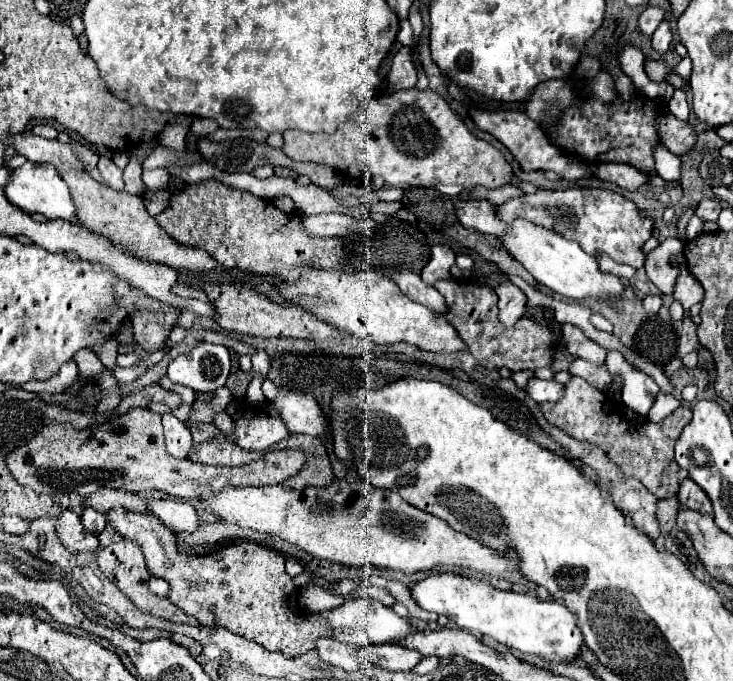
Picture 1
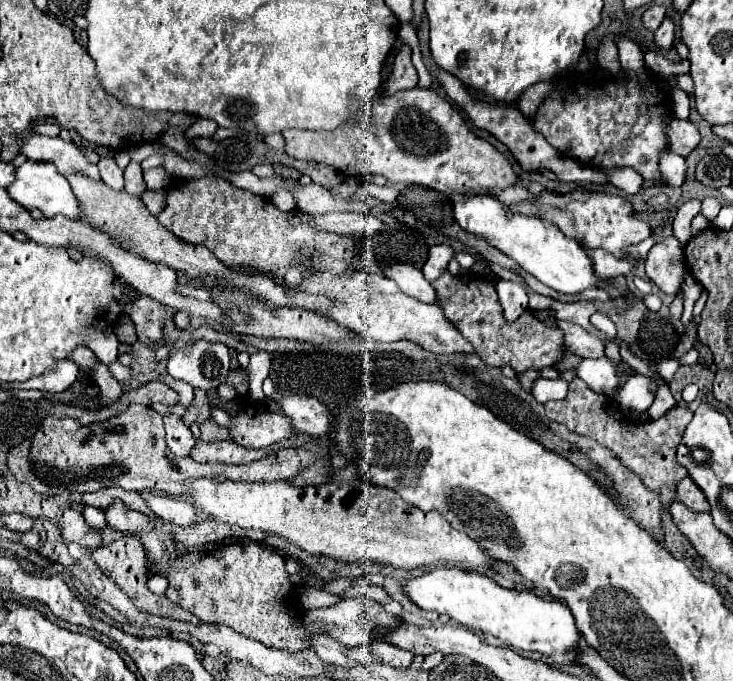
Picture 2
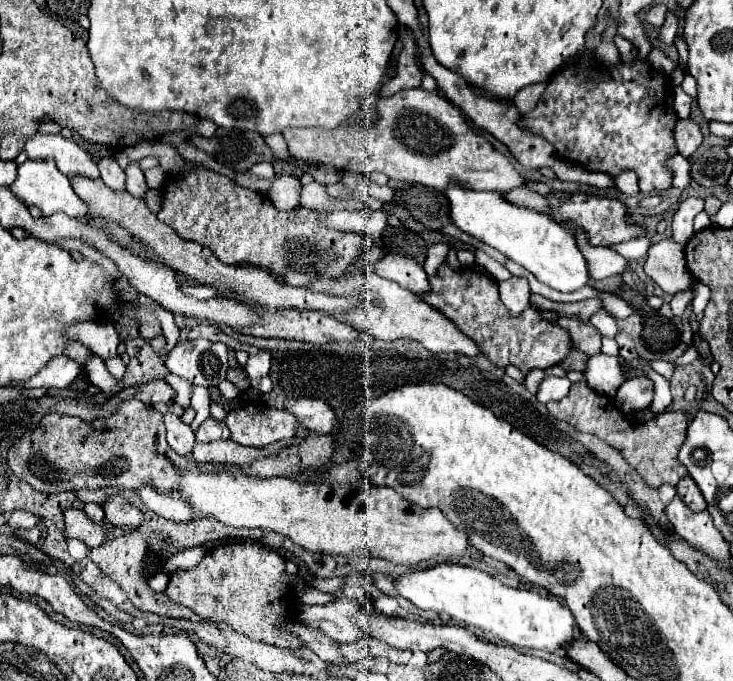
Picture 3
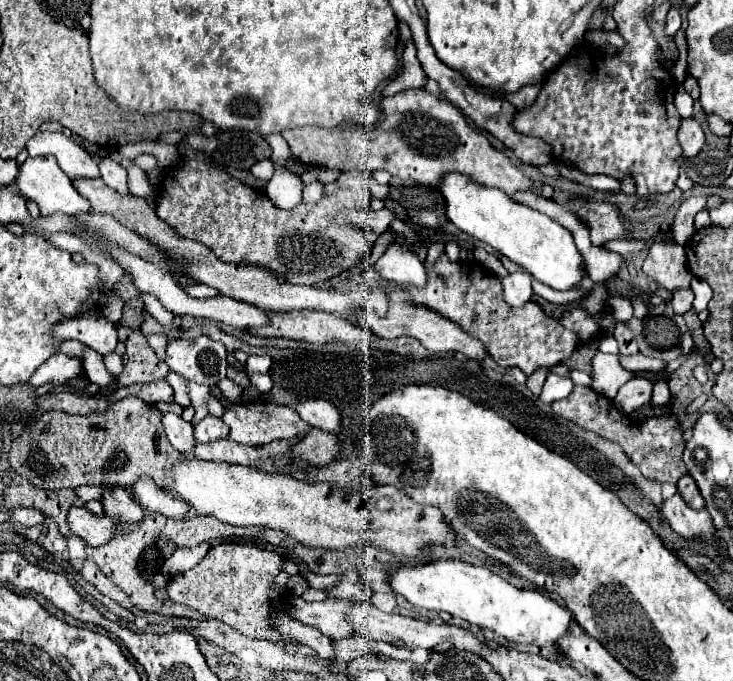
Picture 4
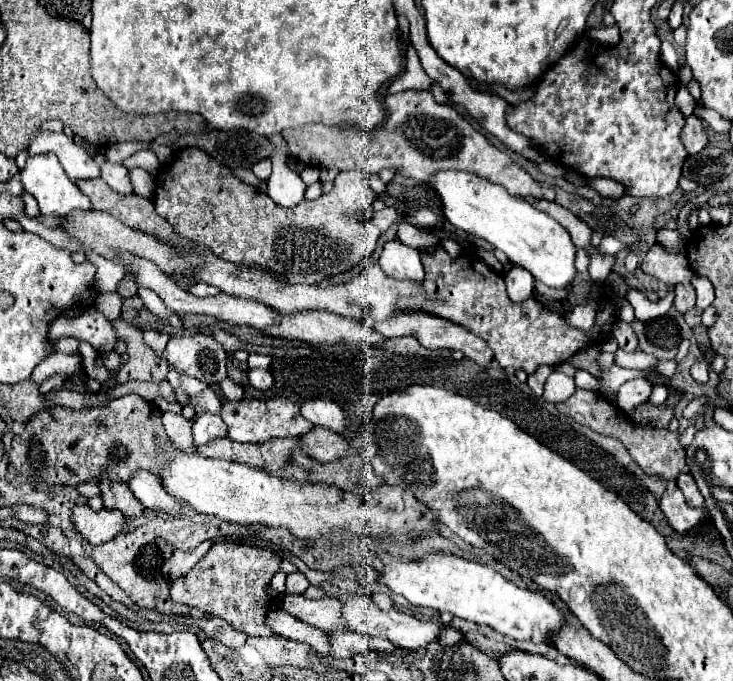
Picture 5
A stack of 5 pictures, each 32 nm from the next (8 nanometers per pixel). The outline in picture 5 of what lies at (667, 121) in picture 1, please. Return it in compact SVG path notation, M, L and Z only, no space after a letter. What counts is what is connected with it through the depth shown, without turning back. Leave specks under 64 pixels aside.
M688 116L686 118L682 140L684 140L684 148L688 148L688 154L700 152L710 142L708 134L702 128L702 120L700 118L696 118L696 116Z

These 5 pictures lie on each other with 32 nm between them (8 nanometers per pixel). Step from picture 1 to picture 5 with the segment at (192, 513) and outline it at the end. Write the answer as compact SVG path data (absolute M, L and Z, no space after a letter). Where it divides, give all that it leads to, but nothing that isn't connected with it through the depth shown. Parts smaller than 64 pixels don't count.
M138 470L134 476L132 476L132 482L130 484L130 490L132 494L142 502L144 508L154 508L154 510L162 510L166 514L170 512L178 512L180 510L180 502L174 500L166 490L164 486L160 484L158 476L146 472L146 470Z

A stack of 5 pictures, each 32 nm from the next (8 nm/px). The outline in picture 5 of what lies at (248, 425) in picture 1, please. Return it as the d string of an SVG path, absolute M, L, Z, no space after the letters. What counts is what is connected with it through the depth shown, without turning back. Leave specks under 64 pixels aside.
M242 398L236 402L224 400L220 410L222 420L228 426L228 436L236 442L264 442L270 438L290 438L290 436L304 436L314 426L300 414L300 406L286 398Z

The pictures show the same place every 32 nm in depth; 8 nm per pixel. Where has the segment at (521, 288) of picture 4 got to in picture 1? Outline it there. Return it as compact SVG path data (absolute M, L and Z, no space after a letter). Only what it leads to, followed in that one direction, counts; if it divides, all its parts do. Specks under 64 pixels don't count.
M502 282L496 286L496 294L498 294L498 308L500 308L500 320L504 326L512 326L516 324L516 320L524 314L526 308L526 294L512 282Z

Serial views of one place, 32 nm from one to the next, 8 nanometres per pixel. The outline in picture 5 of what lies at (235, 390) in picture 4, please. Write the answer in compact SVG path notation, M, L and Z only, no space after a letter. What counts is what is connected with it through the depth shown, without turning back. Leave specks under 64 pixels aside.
M230 378L222 380L222 382L220 382L220 388L222 388L222 392L224 392L224 396L226 396L226 398L234 398L234 400L238 400L238 398L242 398L242 396L244 396L244 388L242 388L240 384L232 382Z

